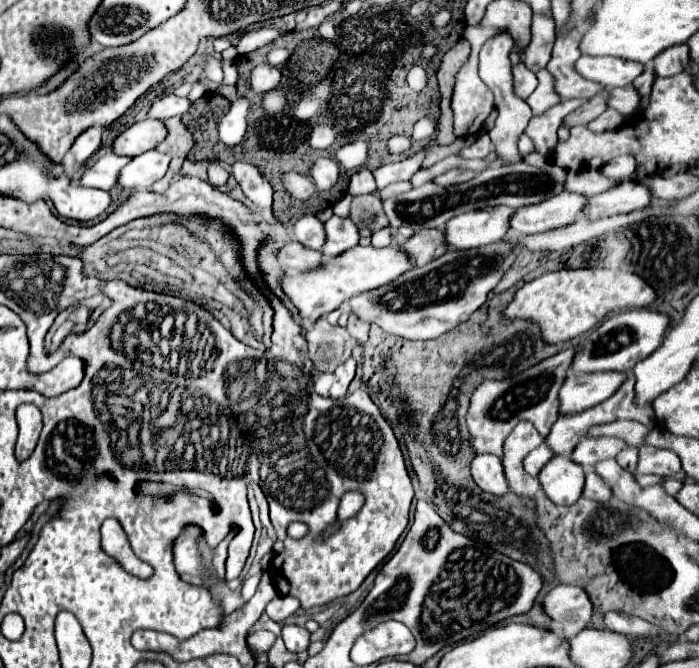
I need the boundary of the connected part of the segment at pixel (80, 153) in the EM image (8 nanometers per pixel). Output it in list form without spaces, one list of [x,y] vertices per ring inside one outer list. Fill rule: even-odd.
[[[91,127],[77,137],[77,141],[71,147],[71,153],[79,163],[85,163],[101,147],[101,135],[103,135],[101,127]]]

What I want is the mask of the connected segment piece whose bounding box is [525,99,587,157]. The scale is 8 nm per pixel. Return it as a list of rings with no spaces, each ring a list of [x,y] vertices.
[[[571,99],[571,101],[561,101],[559,105],[549,107],[545,113],[531,117],[529,125],[527,125],[527,135],[533,139],[535,153],[541,153],[545,157],[551,155],[551,149],[555,149],[557,145],[557,129],[563,121],[565,115],[569,115],[571,111],[575,111],[579,105],[587,103],[587,99]]]

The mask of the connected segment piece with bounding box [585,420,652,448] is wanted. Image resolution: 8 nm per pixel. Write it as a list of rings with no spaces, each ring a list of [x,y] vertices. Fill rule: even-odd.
[[[618,420],[591,427],[585,437],[619,437],[619,439],[627,441],[628,445],[639,448],[644,444],[643,439],[651,429],[641,423],[635,423],[635,421]]]

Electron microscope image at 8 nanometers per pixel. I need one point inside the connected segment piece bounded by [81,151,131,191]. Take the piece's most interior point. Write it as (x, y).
(103, 175)

